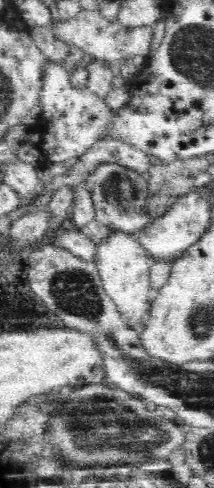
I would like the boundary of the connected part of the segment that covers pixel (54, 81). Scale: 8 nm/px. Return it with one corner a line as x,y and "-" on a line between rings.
48,60
38,111
26,132
26,137
17,144
18,158
45,175
57,170
63,161
83,156
91,146
105,137
109,126
115,120
115,111
104,99
87,89
71,86
71,67
72,65
55,64

